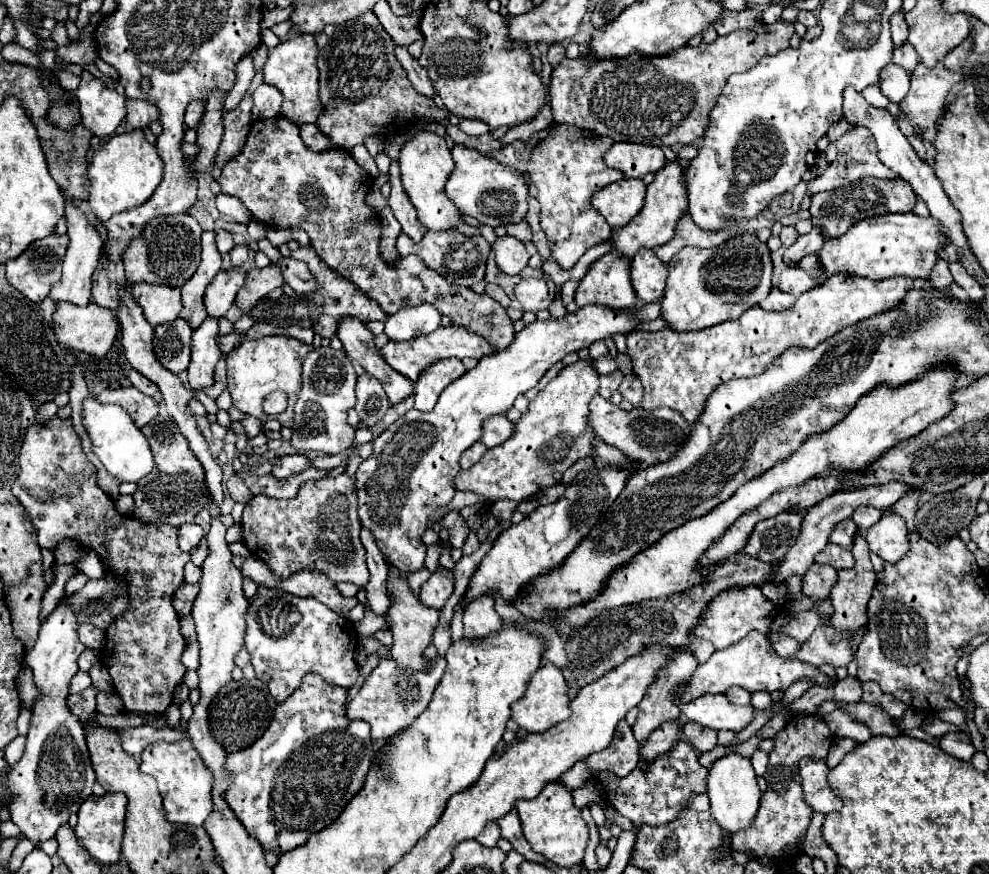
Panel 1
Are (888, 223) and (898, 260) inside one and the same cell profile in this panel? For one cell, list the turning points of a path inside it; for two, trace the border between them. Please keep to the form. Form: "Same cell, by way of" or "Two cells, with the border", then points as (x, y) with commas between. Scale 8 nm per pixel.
Same cell, by way of (890, 242)

